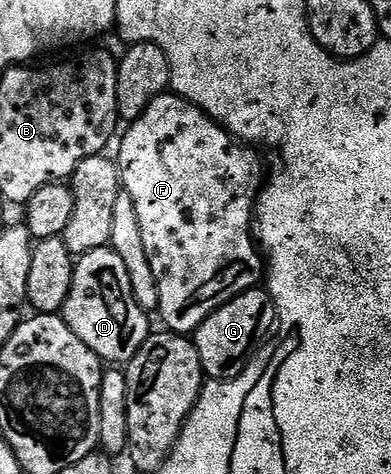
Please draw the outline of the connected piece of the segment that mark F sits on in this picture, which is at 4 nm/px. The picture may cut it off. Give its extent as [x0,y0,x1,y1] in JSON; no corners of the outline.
[118,94,265,334]

